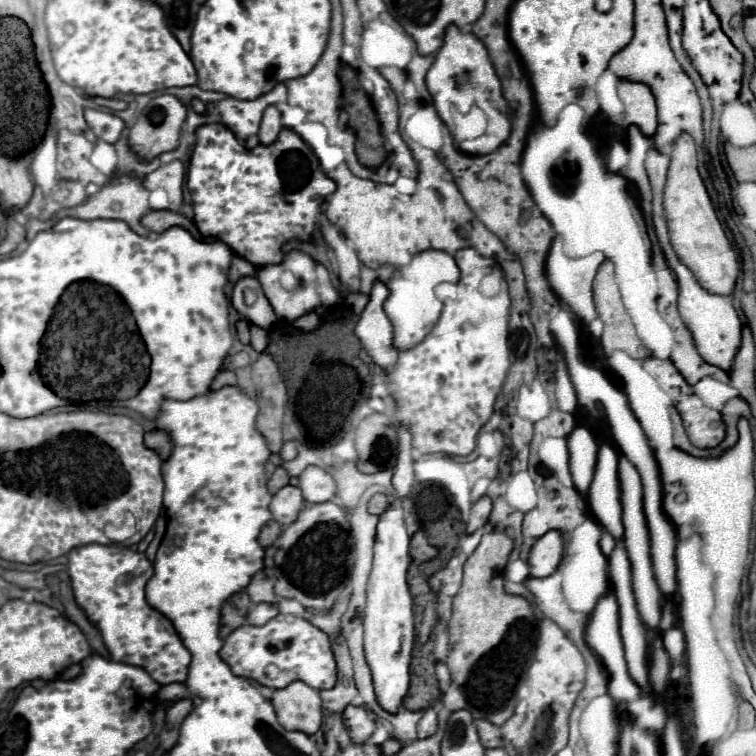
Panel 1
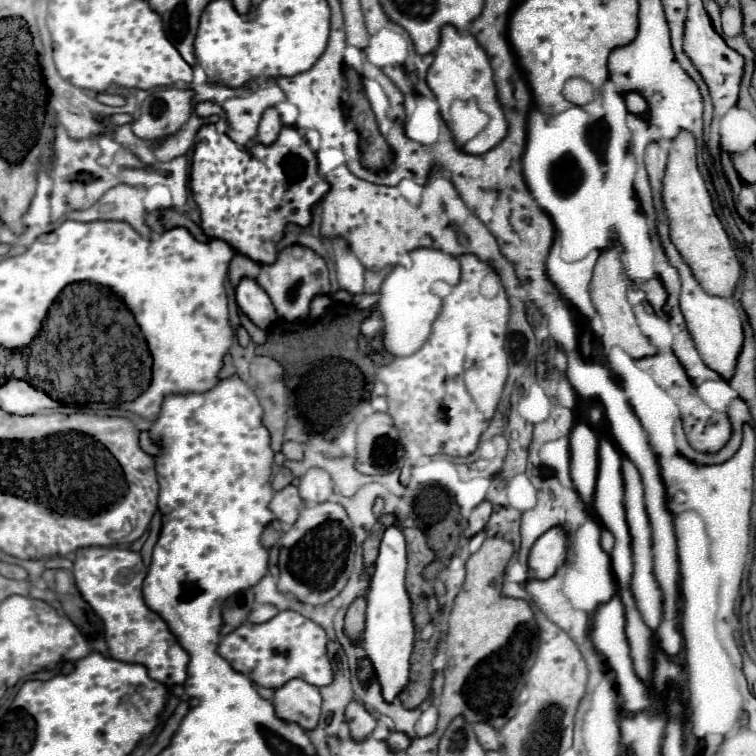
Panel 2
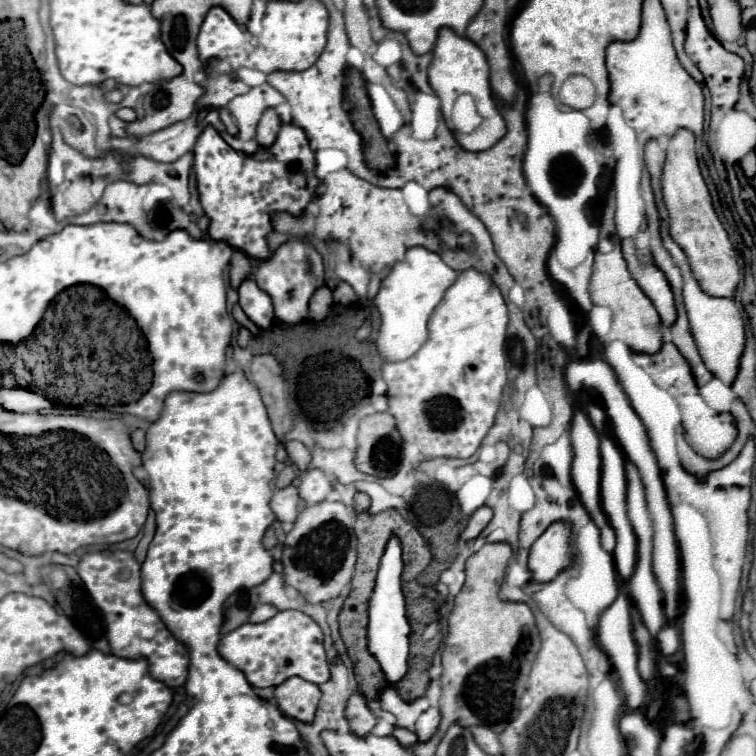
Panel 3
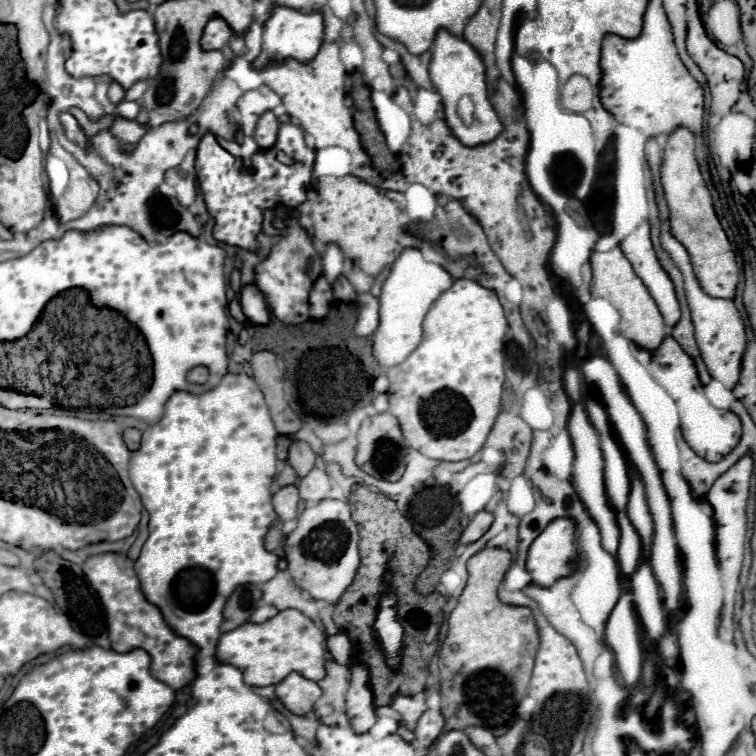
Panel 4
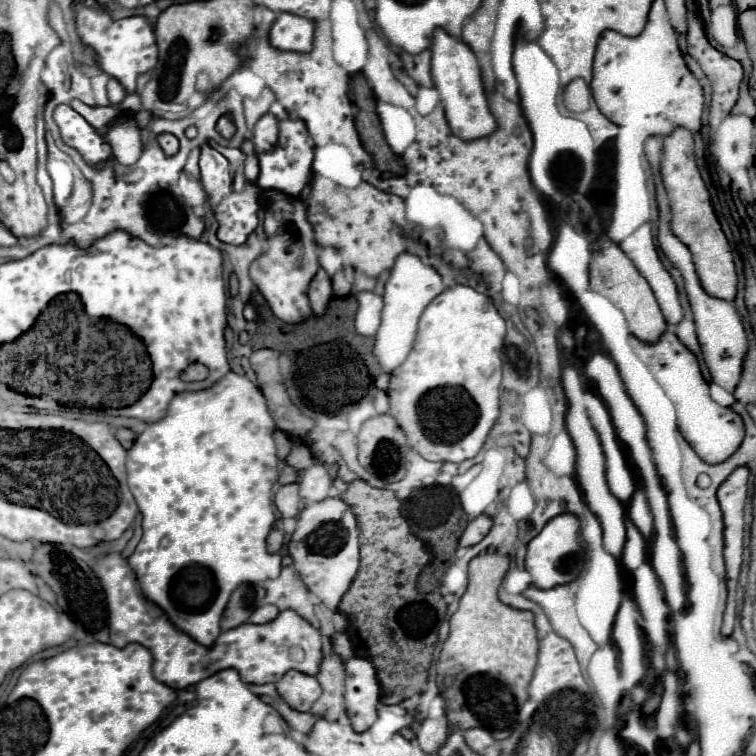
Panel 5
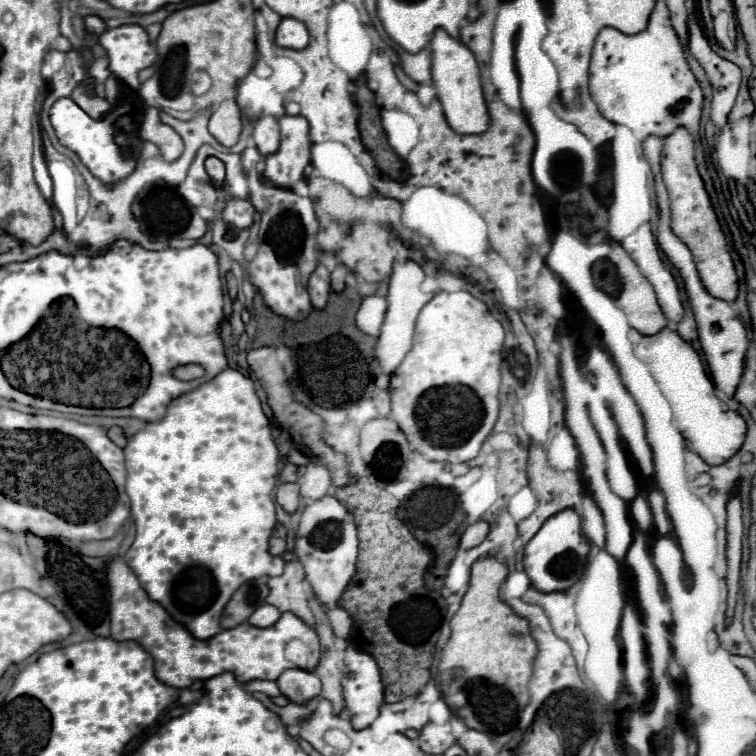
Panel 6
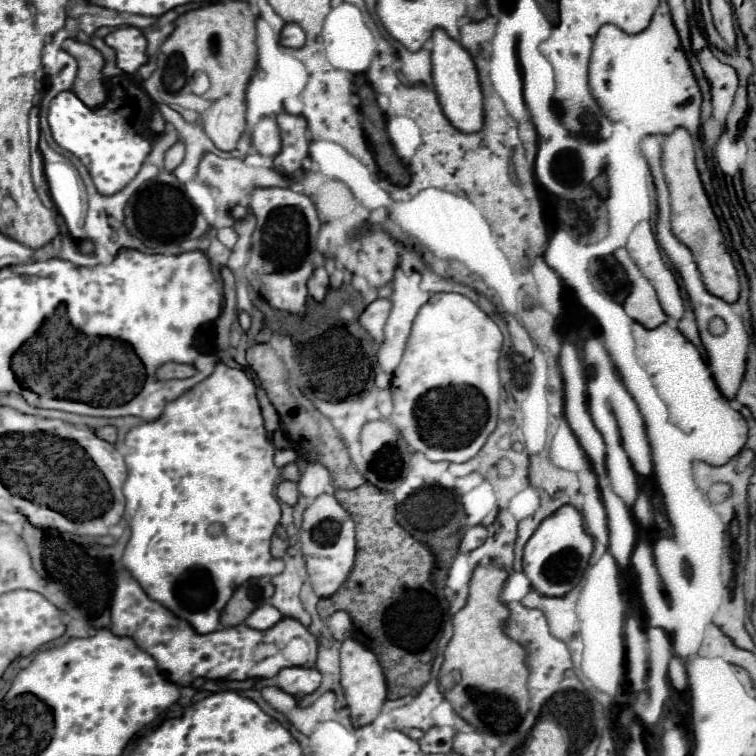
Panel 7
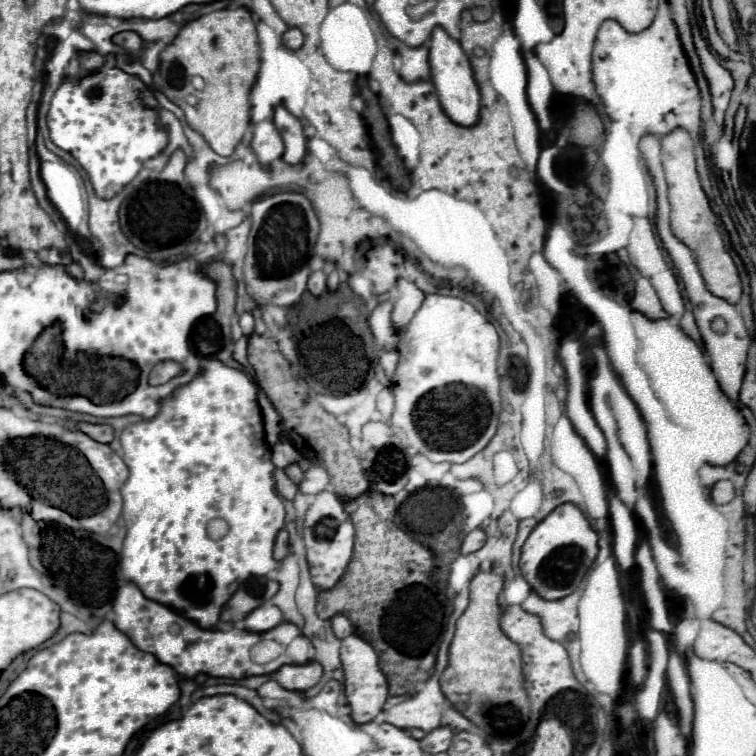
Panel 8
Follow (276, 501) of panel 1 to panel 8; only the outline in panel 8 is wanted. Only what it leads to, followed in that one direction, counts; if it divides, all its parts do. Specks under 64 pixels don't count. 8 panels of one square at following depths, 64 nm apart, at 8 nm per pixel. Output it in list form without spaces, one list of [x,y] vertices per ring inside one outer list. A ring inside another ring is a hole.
[[[276,468],[276,472],[274,472],[274,482],[276,482],[276,490],[278,490],[278,494],[280,494],[282,498],[292,500],[292,498],[296,496],[298,486],[284,474],[284,470]]]

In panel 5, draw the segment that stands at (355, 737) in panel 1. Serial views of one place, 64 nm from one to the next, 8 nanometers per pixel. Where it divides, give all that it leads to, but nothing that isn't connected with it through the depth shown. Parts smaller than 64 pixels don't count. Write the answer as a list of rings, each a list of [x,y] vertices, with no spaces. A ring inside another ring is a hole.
[[[352,656],[346,660],[346,710],[356,732],[368,730],[376,720],[380,684],[376,668],[368,658]]]

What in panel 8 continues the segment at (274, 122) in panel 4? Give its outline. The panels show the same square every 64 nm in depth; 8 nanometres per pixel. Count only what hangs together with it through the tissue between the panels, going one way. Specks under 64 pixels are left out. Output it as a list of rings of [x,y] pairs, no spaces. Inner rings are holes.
[[[264,120],[264,122],[256,124],[254,138],[252,138],[250,146],[256,152],[256,156],[264,168],[270,168],[272,162],[280,160],[284,154],[282,136],[276,130],[276,126],[272,124],[272,120]]]

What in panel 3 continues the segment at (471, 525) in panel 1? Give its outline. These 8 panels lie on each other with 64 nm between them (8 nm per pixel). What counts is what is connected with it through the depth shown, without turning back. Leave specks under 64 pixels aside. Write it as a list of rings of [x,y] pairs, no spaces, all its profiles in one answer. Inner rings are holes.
[[[488,506],[478,508],[478,510],[470,516],[470,522],[468,522],[466,530],[460,534],[460,538],[462,538],[464,542],[478,538],[478,536],[482,534],[482,530],[488,526],[488,522],[490,522],[490,520],[492,520],[492,510],[490,510]]]

